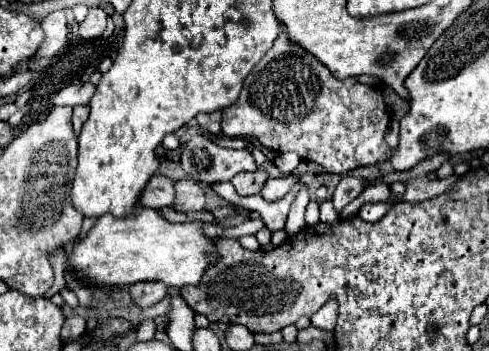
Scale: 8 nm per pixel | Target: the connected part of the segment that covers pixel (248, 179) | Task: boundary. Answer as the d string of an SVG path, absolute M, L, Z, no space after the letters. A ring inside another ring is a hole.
M259 170L259 172L253 172L253 174L241 172L231 182L233 182L233 186L235 186L239 196L251 196L251 194L259 194L259 190L263 188L265 180L267 180L267 172Z

